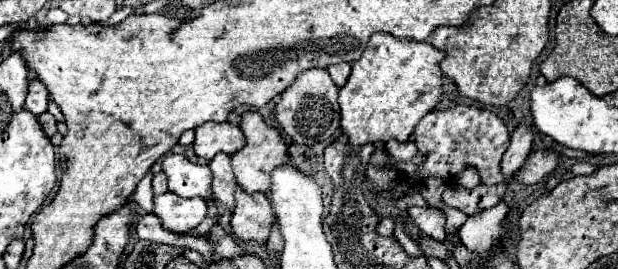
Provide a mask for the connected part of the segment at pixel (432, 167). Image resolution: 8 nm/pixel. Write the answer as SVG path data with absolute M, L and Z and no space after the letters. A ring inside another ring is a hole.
M454 106L442 112L432 110L420 120L420 126L416 126L416 144L420 154L410 164L398 164L392 160L392 164L410 178L420 172L420 180L440 176L450 182L464 166L476 166L484 184L504 182L504 176L500 174L500 160L510 144L510 134L504 122L488 110L480 110L476 106ZM424 154L428 158L422 162Z

